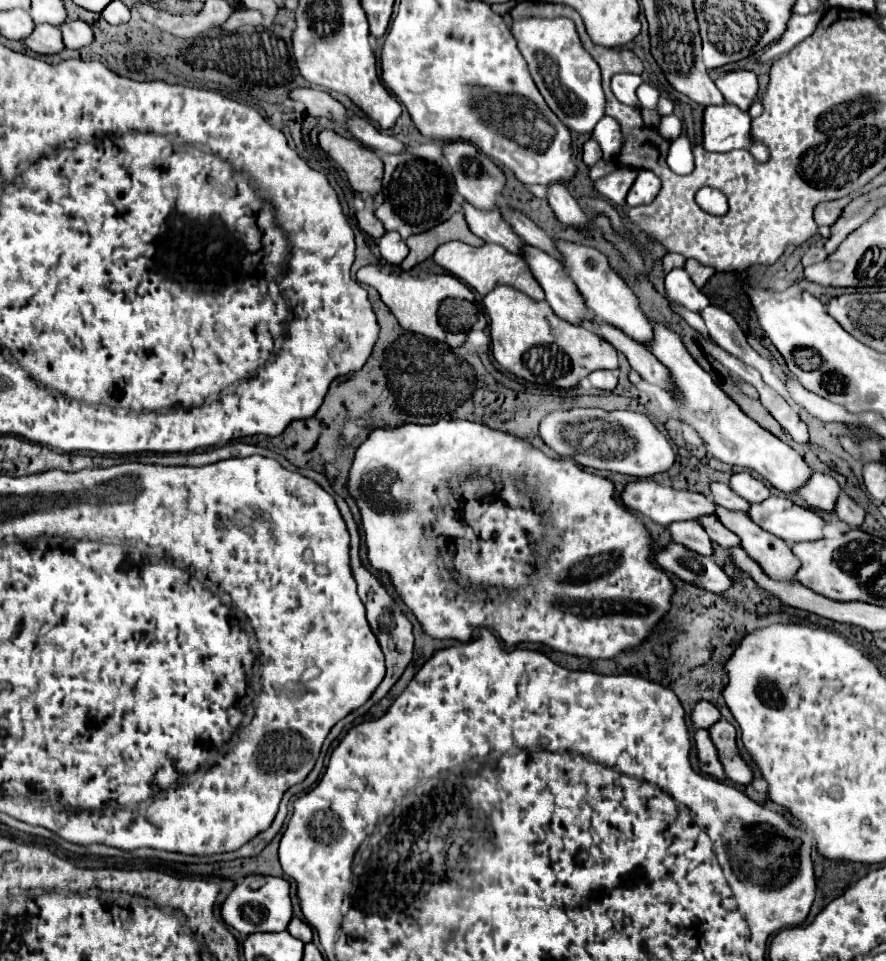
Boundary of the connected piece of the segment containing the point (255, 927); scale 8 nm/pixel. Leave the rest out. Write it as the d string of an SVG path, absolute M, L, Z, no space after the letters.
M246 876L222 904L222 918L228 926L248 936L254 932L282 932L292 920L290 882L274 876Z

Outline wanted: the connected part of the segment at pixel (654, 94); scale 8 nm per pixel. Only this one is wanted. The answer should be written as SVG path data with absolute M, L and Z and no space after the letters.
M642 84L640 90L636 90L636 94L638 94L642 110L654 110L658 106L658 90L654 86Z

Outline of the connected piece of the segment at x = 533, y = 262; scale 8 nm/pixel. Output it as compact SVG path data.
M522 244L522 258L530 266L532 276L546 292L546 302L554 308L554 312L560 318L572 324L582 324L582 320L594 318L588 312L572 280L568 280L560 260L556 260L554 256L548 256L548 252L530 244Z

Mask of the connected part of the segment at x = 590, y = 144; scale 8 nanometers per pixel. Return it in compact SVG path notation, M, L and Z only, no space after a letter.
M586 140L586 144L584 144L584 156L582 156L584 164L586 164L588 168L592 168L600 158L602 158L602 150L600 150L598 142Z

